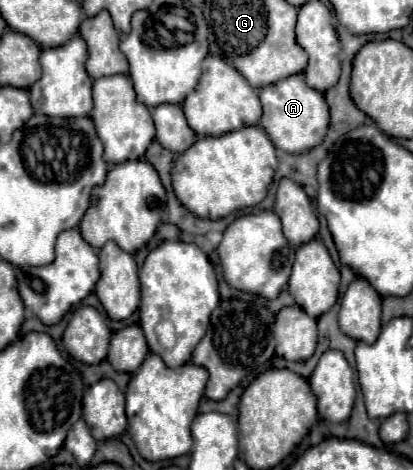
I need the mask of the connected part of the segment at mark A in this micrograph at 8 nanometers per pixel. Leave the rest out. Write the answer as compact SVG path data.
M301 73L263 87L259 91L259 99L263 103L261 127L277 149L287 153L305 153L323 143L329 127L329 107L325 103L325 95L309 87Z

